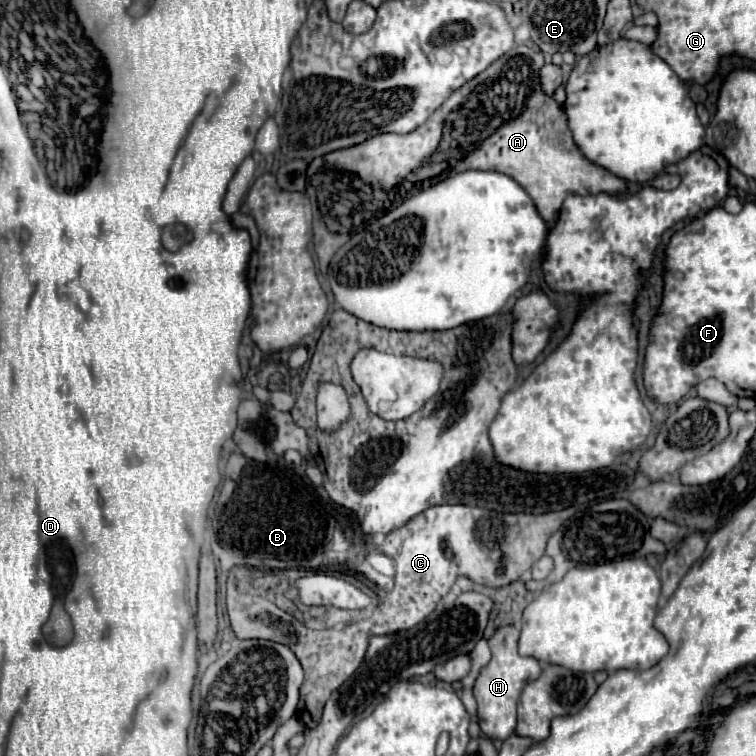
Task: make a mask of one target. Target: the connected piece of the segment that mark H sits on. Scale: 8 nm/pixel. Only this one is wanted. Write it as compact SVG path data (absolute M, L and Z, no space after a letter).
M504 626L496 632L500 634L494 634L488 640L488 646L492 648L492 660L480 670L480 676L474 684L474 698L478 702L478 724L482 732L492 740L506 740L516 726L516 704L520 692L526 682L540 676L540 666L536 658L526 658L518 654L518 628Z

